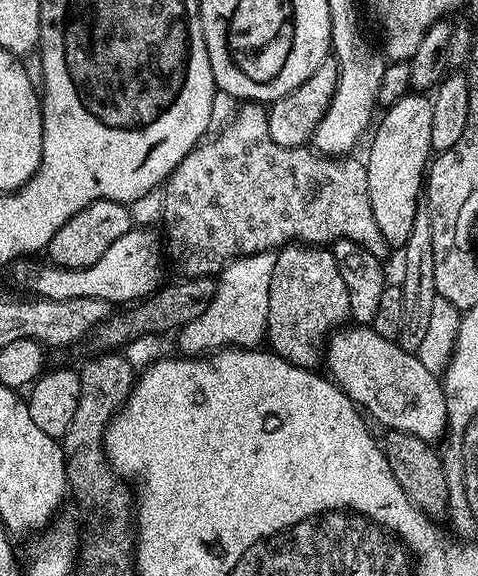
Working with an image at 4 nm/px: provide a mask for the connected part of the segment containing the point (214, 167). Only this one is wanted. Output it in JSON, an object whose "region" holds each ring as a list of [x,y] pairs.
{"region":[[[242,102],[237,108],[237,115],[230,119],[228,123],[220,128],[217,136],[206,138],[204,142],[193,148],[183,157],[181,164],[170,174],[164,184],[165,204],[161,210],[160,222],[165,223],[163,239],[167,244],[167,255],[173,258],[173,263],[182,272],[186,279],[198,279],[199,277],[217,277],[229,262],[233,259],[243,258],[245,255],[261,254],[264,251],[276,252],[278,249],[293,244],[301,245],[332,245],[341,239],[355,241],[363,245],[363,249],[371,252],[376,259],[385,261],[391,254],[391,248],[383,233],[379,233],[379,225],[375,225],[375,213],[371,213],[371,197],[367,189],[367,169],[364,162],[354,157],[324,157],[319,153],[314,153],[308,146],[304,147],[284,147],[277,145],[271,139],[271,129],[269,128],[268,110],[260,103]]]}

